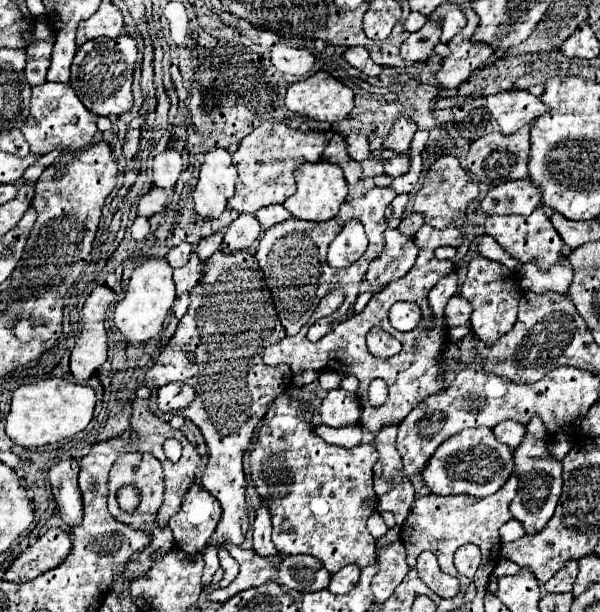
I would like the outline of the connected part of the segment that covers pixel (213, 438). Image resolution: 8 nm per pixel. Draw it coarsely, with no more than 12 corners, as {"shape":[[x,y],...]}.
{"shape":[[216,251],[146,371],[192,385],[222,505],[208,545],[248,531],[244,449],[292,385],[254,255]]}

